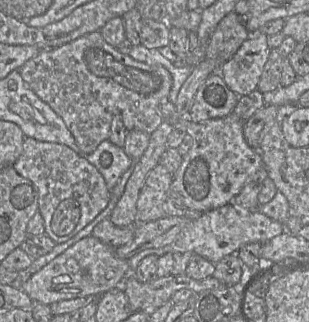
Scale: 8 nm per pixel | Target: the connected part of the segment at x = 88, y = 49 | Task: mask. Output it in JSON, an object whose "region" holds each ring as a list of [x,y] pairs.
{"region":[[[99,31],[81,36],[54,49],[41,50],[41,52],[37,56],[28,60],[18,70],[27,86],[63,119],[67,128],[75,138],[77,145],[85,154],[90,154],[94,152],[101,142],[109,139],[112,118],[113,115],[118,112],[120,112],[124,126],[128,131],[140,130],[151,135],[163,121],[159,106],[161,102],[164,102],[168,99],[173,82],[171,73],[165,67],[161,65],[149,65],[143,62],[139,62],[131,58],[128,54],[120,53],[117,48],[111,46],[104,40]]]}

